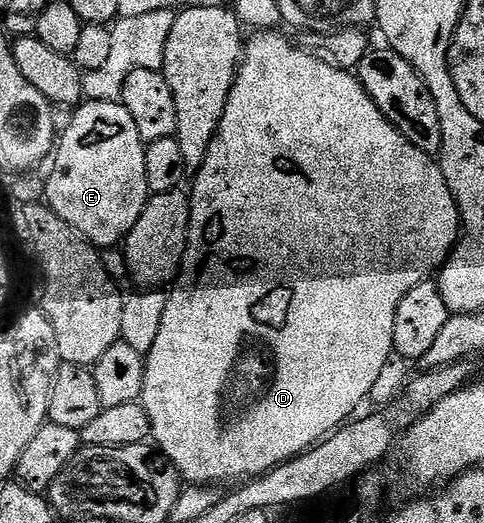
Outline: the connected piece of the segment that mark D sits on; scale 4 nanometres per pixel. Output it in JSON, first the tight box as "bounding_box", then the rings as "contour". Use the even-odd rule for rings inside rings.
{"bounding_box":[140,30,460,486],"contour":[[[267,30],[267,31],[263,31],[263,32],[262,32],[262,33],[261,33],[261,34],[258,34],[258,35],[255,35],[255,36],[258,36],[258,37],[256,37],[256,38],[255,38],[255,40],[254,40],[254,41],[252,41],[252,42],[251,42],[251,44],[250,44],[250,41],[249,41],[249,43],[247,43],[247,44],[246,44],[246,45],[245,45],[245,48],[244,48],[244,51],[243,51],[243,53],[242,53],[242,63],[241,63],[241,64],[239,64],[239,66],[238,66],[238,73],[237,73],[237,74],[236,74],[236,78],[235,78],[235,79],[234,79],[234,85],[233,85],[233,86],[232,86],[232,90],[231,90],[231,91],[230,91],[230,93],[229,93],[229,94],[228,94],[228,102],[227,102],[227,103],[226,103],[226,105],[225,105],[225,106],[224,106],[224,118],[220,118],[220,126],[219,126],[219,127],[218,127],[218,129],[217,129],[217,130],[216,130],[216,134],[215,134],[215,135],[214,135],[214,137],[213,137],[213,138],[212,138],[212,146],[208,146],[208,158],[204,158],[204,162],[203,162],[203,163],[202,163],[202,165],[201,165],[201,166],[200,166],[200,170],[199,170],[199,171],[198,171],[198,172],[196,172],[196,173],[193,173],[193,176],[192,176],[192,180],[194,180],[194,189],[192,189],[192,190],[191,190],[191,189],[189,189],[189,192],[188,192],[188,195],[189,195],[189,197],[190,197],[190,229],[189,229],[189,230],[188,230],[188,234],[187,234],[187,235],[186,235],[186,253],[185,253],[185,254],[184,254],[184,258],[183,258],[183,259],[182,259],[182,268],[181,268],[181,270],[179,270],[179,271],[178,271],[178,274],[177,274],[177,277],[176,277],[176,279],[175,279],[175,280],[174,280],[174,281],[173,281],[173,284],[172,284],[172,287],[171,287],[171,288],[170,288],[170,289],[169,289],[169,292],[168,292],[168,295],[167,295],[167,297],[166,297],[166,301],[167,301],[167,302],[168,302],[168,310],[164,310],[164,318],[163,318],[163,320],[161,320],[161,321],[160,321],[160,335],[158,335],[158,336],[157,336],[157,337],[156,337],[156,342],[155,342],[155,343],[154,343],[154,344],[153,344],[153,346],[152,346],[152,350],[151,350],[151,351],[150,351],[150,353],[149,353],[149,354],[148,354],[148,355],[147,355],[147,356],[146,356],[146,357],[144,357],[144,359],[145,359],[145,361],[146,361],[146,369],[145,369],[145,370],[144,370],[144,386],[143,386],[143,387],[142,387],[142,395],[141,395],[141,397],[140,397],[140,403],[141,403],[141,404],[142,404],[142,405],[143,405],[143,406],[144,406],[144,410],[145,410],[145,411],[146,411],[146,413],[147,413],[147,414],[148,414],[148,418],[149,418],[149,419],[150,419],[150,431],[151,431],[151,433],[152,433],[152,440],[153,440],[153,443],[154,443],[154,444],[155,444],[155,445],[157,445],[157,447],[158,447],[158,448],[159,448],[159,449],[160,449],[160,452],[161,452],[161,448],[160,448],[160,447],[162,447],[162,452],[161,452],[161,455],[162,455],[162,456],[163,456],[163,457],[165,457],[165,459],[167,459],[167,460],[169,460],[169,461],[170,461],[170,463],[171,463],[171,464],[173,464],[173,466],[174,466],[174,469],[176,469],[176,470],[177,470],[177,472],[178,472],[178,475],[179,475],[179,476],[181,476],[181,477],[182,477],[182,479],[183,479],[183,481],[185,481],[185,483],[186,483],[186,484],[187,484],[187,485],[192,485],[192,484],[200,484],[200,485],[203,485],[203,486],[223,486],[223,485],[222,485],[222,484],[226,484],[226,483],[228,483],[228,482],[229,482],[229,480],[238,480],[238,481],[234,481],[234,482],[245,482],[245,481],[247,481],[247,480],[249,480],[249,479],[251,479],[251,478],[255,478],[255,477],[257,477],[257,476],[262,476],[262,475],[264,475],[264,473],[266,473],[266,472],[270,472],[270,471],[272,471],[272,470],[273,470],[273,469],[274,469],[274,468],[275,468],[275,467],[276,467],[276,466],[280,466],[280,465],[281,465],[281,464],[283,464],[283,463],[284,463],[284,462],[288,462],[288,461],[289,461],[289,460],[291,460],[291,459],[292,459],[292,458],[296,458],[296,457],[297,457],[297,456],[298,456],[298,455],[299,455],[299,454],[301,454],[301,452],[307,452],[307,450],[308,450],[308,449],[310,449],[310,448],[312,448],[312,447],[314,447],[314,445],[315,445],[315,444],[319,444],[319,443],[320,443],[320,441],[321,441],[321,440],[325,440],[325,439],[326,439],[326,437],[327,437],[327,436],[329,436],[329,435],[330,435],[330,433],[331,433],[331,432],[337,432],[337,431],[338,431],[338,429],[339,429],[339,428],[341,428],[341,427],[342,427],[342,425],[343,425],[343,424],[345,424],[345,423],[347,423],[347,421],[349,421],[349,420],[350,420],[350,419],[351,419],[351,417],[353,417],[353,416],[354,416],[354,415],[355,415],[355,413],[357,413],[357,412],[354,412],[354,411],[356,411],[356,410],[357,410],[357,408],[358,408],[358,407],[360,407],[360,406],[361,406],[361,404],[362,404],[362,403],[364,403],[364,402],[365,402],[365,403],[367,403],[367,400],[368,400],[368,397],[369,397],[369,395],[370,395],[370,391],[371,391],[371,390],[372,390],[372,386],[376,386],[376,378],[380,378],[380,370],[384,370],[384,362],[388,362],[388,361],[389,361],[389,360],[390,360],[390,358],[391,358],[391,356],[393,356],[393,355],[395,355],[395,350],[394,350],[394,327],[395,327],[395,326],[396,326],[396,310],[397,310],[397,309],[398,309],[398,307],[399,307],[399,306],[400,306],[400,302],[401,302],[401,301],[402,301],[402,299],[403,299],[403,298],[404,298],[404,294],[408,294],[408,290],[412,290],[412,286],[416,286],[416,285],[417,285],[417,284],[418,284],[418,283],[419,283],[419,282],[420,282],[420,281],[422,281],[422,280],[429,280],[429,279],[431,279],[431,277],[433,277],[433,276],[434,276],[434,275],[435,275],[435,273],[437,273],[437,272],[438,272],[438,271],[439,271],[439,269],[441,269],[441,267],[442,267],[442,265],[443,265],[443,264],[445,264],[445,263],[446,263],[446,261],[447,261],[447,260],[449,260],[449,259],[450,259],[450,254],[451,254],[451,252],[453,252],[453,251],[454,251],[454,249],[455,249],[455,247],[456,247],[456,245],[457,245],[457,243],[458,243],[458,241],[459,241],[459,239],[460,239],[460,217],[459,217],[459,215],[458,215],[458,207],[457,207],[457,206],[456,206],[456,202],[455,202],[455,201],[454,201],[454,199],[453,199],[453,198],[452,198],[452,190],[448,190],[448,182],[447,182],[447,181],[446,181],[446,179],[445,179],[445,178],[444,178],[444,174],[443,174],[443,173],[442,173],[442,165],[441,165],[441,163],[439,163],[439,161],[438,161],[438,160],[437,160],[437,159],[435,159],[435,157],[434,157],[434,156],[433,156],[433,155],[431,155],[431,153],[429,153],[429,152],[425,152],[425,151],[424,151],[424,150],[420,150],[420,149],[419,149],[419,148],[417,148],[417,147],[416,147],[416,146],[412,146],[412,142],[408,142],[408,138],[404,138],[404,134],[400,134],[400,130],[396,130],[396,126],[392,126],[392,122],[388,122],[388,118],[384,118],[384,114],[380,114],[380,106],[376,106],[376,102],[372,102],[372,98],[371,98],[371,97],[370,97],[370,95],[368,95],[368,94],[367,94],[367,92],[366,92],[366,91],[365,91],[365,90],[364,90],[364,86],[363,86],[363,85],[362,85],[362,83],[361,83],[361,82],[359,82],[359,81],[358,81],[358,77],[357,77],[357,75],[355,75],[355,73],[354,73],[354,72],[353,72],[353,71],[350,71],[350,70],[347,70],[347,69],[345,69],[345,68],[335,68],[335,67],[334,67],[334,65],[332,65],[332,64],[326,64],[326,63],[325,63],[325,62],[324,62],[324,61],[323,61],[323,60],[318,60],[318,59],[317,59],[317,58],[315,58],[315,56],[312,56],[312,55],[310,55],[310,53],[309,53],[309,52],[306,52],[306,51],[305,51],[305,50],[304,50],[304,49],[302,49],[302,48],[300,48],[300,47],[298,47],[298,45],[297,45],[297,43],[295,43],[295,41],[294,41],[294,40],[293,40],[293,39],[291,39],[291,40],[289,40],[289,38],[288,38],[288,37],[286,37],[286,36],[281,36],[281,34],[280,34],[280,33],[281,33],[281,31],[278,31],[278,30]]]}

